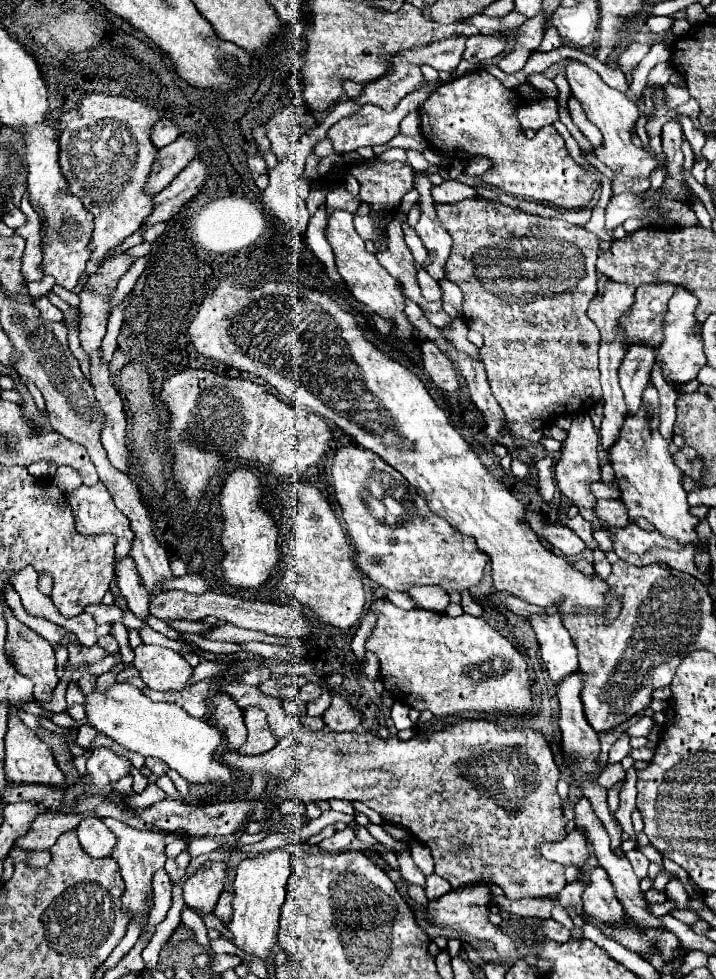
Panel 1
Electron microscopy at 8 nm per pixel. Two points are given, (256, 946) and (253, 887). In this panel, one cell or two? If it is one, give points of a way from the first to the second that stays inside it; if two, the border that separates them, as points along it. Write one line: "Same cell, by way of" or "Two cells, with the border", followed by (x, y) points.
Same cell, by way of (248, 916)

